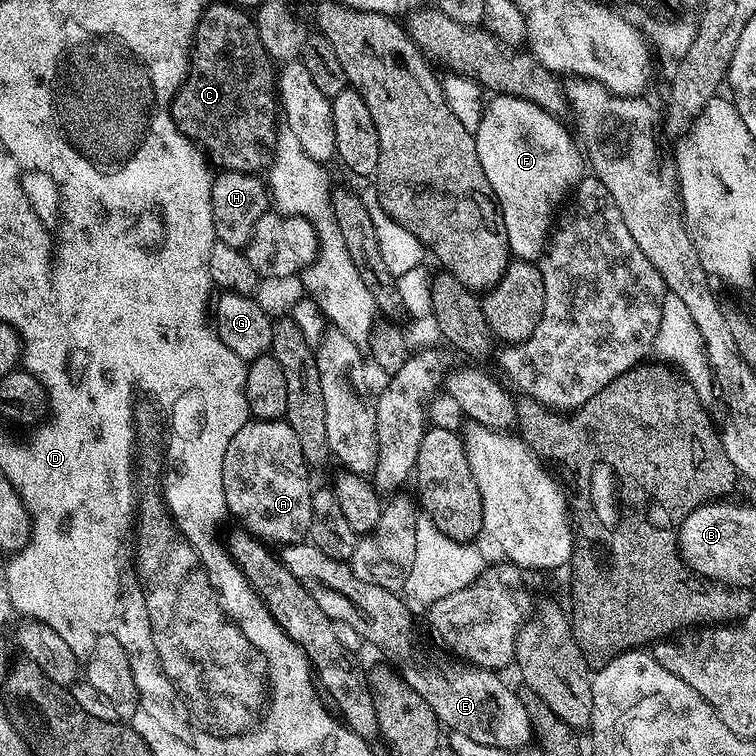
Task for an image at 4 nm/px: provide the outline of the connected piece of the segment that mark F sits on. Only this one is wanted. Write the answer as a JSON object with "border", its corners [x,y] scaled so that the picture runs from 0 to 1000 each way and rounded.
{"border":[[[652,126],[649,131],[639,139],[636,160],[627,173],[632,214],[638,214],[638,225],[643,225],[643,241],[648,241],[651,258],[661,271],[673,335],[684,344],[709,347],[720,337],[738,276],[775,231],[775,206],[763,181],[755,173],[751,176],[741,165],[742,160],[722,146],[684,127]]]}

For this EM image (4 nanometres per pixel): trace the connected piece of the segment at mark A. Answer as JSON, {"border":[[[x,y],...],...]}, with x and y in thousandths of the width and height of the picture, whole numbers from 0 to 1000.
{"border":[[[329,554],[320,569],[304,579],[304,590],[299,590],[299,606],[294,606],[294,648],[299,653],[295,671],[307,676],[321,697],[349,717],[366,714],[370,722],[396,720],[406,710],[413,684],[415,640],[407,636],[407,627],[410,618],[399,603],[394,574],[389,574],[377,554]]]}

